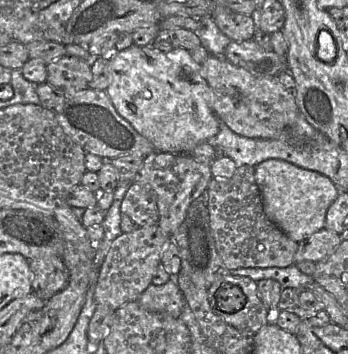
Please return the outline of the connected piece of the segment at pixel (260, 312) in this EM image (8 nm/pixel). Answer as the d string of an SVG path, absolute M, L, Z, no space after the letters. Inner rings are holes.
M224 271L208 288L208 301L212 311L228 325L242 332L256 334L264 325L272 322L272 314L258 294L257 282L248 278L230 275ZM227 286L237 286L245 295L245 304L235 313L225 313L217 307L217 291Z

